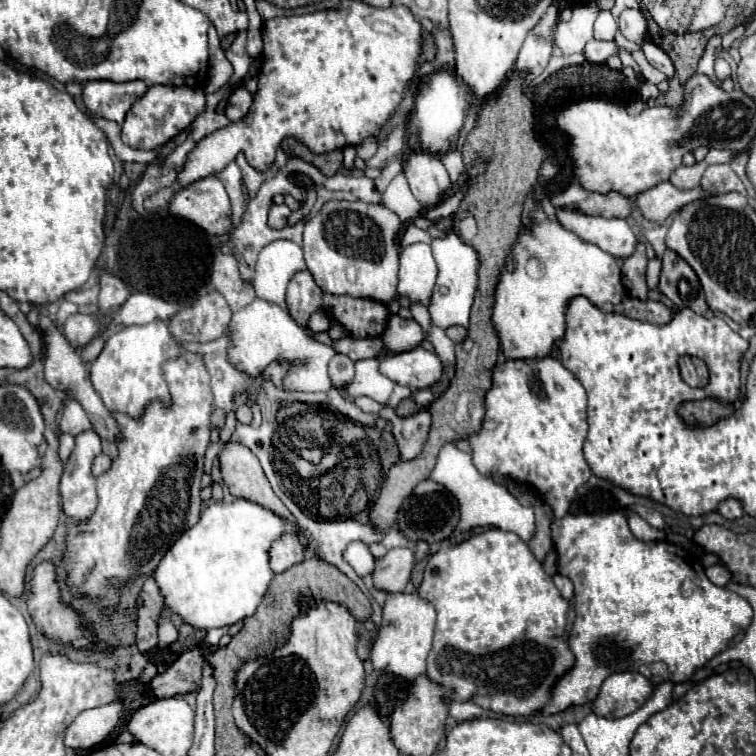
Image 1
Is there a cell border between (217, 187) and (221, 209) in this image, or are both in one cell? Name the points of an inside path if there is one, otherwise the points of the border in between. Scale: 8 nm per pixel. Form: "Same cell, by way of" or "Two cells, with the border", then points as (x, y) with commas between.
Same cell, by way of (219, 198)

